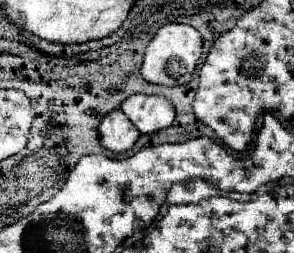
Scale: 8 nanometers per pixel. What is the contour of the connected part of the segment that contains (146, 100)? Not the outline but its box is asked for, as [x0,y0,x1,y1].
[121,95,175,133]

